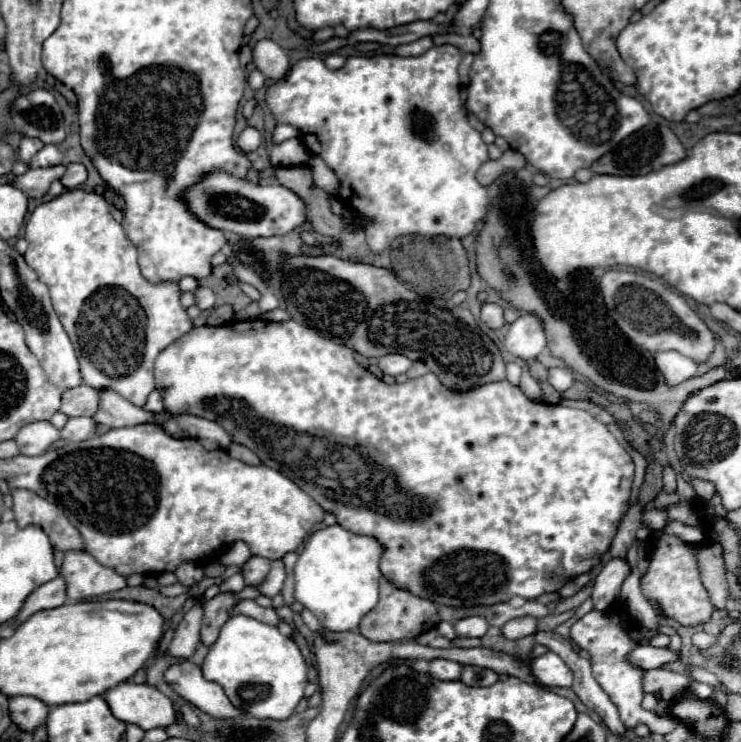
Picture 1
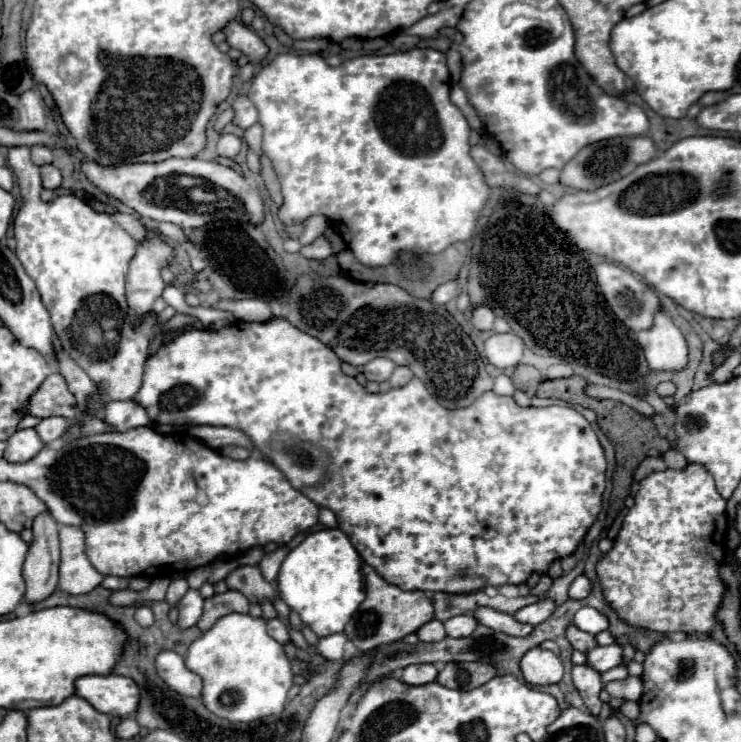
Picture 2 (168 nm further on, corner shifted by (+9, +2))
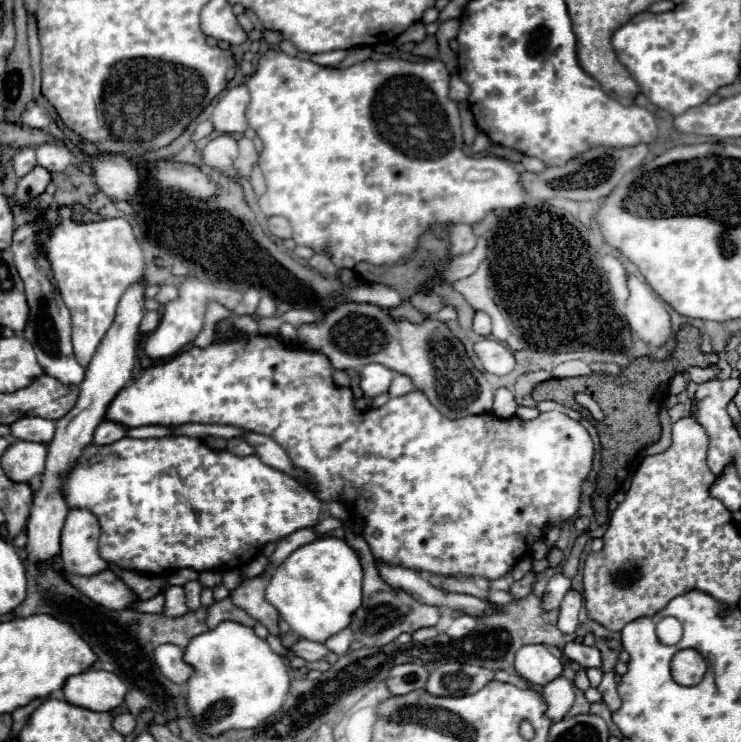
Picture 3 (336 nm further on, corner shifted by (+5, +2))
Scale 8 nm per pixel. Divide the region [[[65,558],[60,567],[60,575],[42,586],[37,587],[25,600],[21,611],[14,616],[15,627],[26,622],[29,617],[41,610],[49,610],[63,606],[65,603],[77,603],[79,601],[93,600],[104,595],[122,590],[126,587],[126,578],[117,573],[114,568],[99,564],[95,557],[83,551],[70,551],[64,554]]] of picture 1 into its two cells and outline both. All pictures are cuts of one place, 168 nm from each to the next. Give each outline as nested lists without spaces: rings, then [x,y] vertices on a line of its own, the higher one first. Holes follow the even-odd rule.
[[[70,551],[64,555],[60,575],[66,583],[68,603],[101,598],[126,587],[124,576],[99,564],[88,552]]]
[[[61,575],[54,580],[50,580],[42,586],[37,587],[25,600],[21,611],[14,616],[15,627],[19,627],[26,622],[29,617],[41,610],[57,608],[68,603],[66,595],[66,583]]]

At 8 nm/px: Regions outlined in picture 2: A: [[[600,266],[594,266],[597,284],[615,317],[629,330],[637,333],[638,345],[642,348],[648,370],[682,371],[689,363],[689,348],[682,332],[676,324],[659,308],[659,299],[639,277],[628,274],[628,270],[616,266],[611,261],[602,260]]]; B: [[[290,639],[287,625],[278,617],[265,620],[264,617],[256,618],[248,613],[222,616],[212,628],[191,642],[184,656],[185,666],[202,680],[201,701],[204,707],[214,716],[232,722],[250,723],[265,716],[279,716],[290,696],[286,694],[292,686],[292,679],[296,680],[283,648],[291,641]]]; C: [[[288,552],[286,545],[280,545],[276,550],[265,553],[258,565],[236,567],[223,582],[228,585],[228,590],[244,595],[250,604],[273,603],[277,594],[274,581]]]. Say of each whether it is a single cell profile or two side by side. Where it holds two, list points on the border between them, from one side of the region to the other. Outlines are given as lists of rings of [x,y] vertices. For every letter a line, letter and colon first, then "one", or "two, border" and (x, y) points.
A: two, border (659, 308), (654, 312), (651, 324), (647, 328), (636, 332)
B: two, border (266, 620), (264, 625), (267, 633), (282, 646)
C: two, border (256, 565), (259, 567), (261, 574), (267, 580), (273, 582)

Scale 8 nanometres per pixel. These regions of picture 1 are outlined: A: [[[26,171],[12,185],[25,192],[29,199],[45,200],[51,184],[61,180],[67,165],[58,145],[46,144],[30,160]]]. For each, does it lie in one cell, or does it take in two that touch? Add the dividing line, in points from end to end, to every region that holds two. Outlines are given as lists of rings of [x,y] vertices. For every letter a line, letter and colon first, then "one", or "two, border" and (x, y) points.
A: two, border (63, 163), (45, 166), (28, 168)

